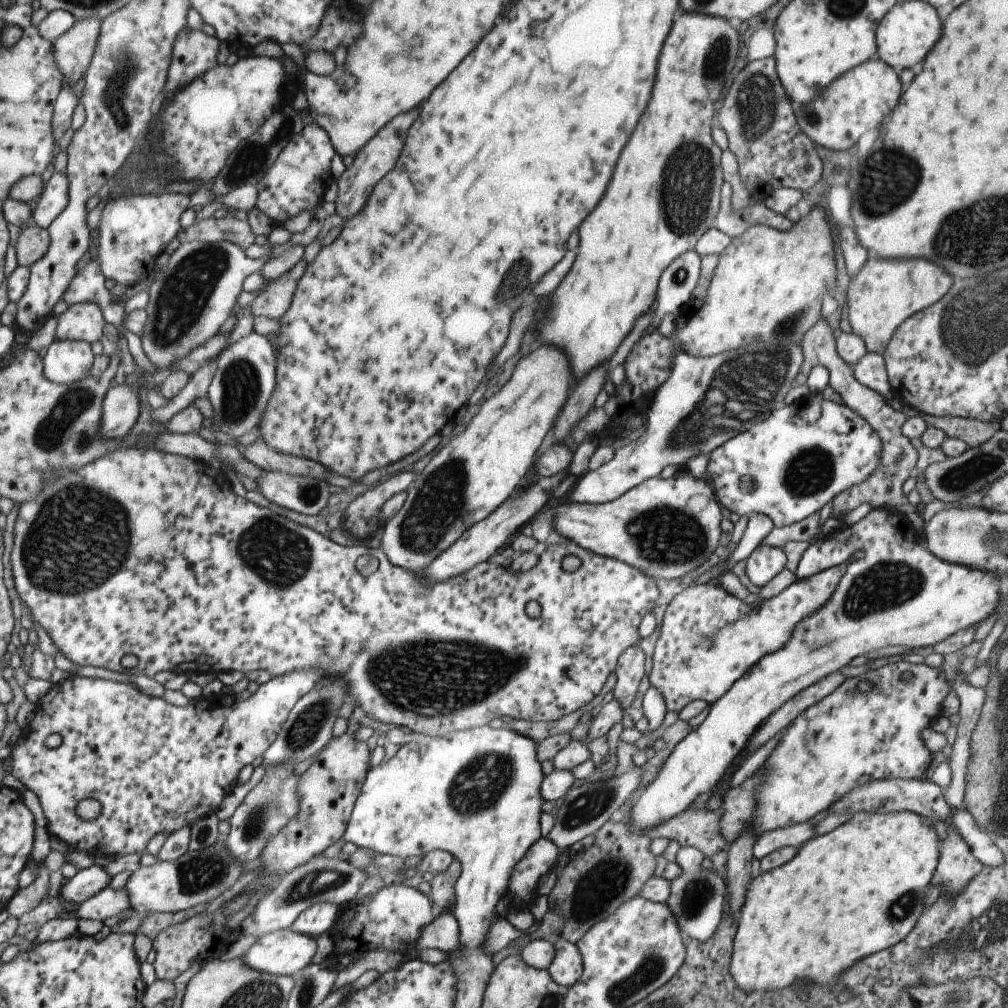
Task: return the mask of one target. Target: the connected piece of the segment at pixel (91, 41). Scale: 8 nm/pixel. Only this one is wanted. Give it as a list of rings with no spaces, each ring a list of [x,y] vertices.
[[[101,20],[76,21],[53,43],[53,57],[62,73],[62,86],[73,87],[85,75],[100,32]]]

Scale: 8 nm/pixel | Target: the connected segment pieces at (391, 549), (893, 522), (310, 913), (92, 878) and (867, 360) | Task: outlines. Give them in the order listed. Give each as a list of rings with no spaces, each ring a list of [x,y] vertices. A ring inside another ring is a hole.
[[[540,346],[538,350],[534,350],[534,352],[530,352],[528,356],[524,356],[524,358],[518,362],[518,366],[514,368],[514,372],[512,372],[512,376],[510,376],[510,382],[504,384],[496,394],[486,399],[484,404],[482,404],[482,408],[480,408],[480,412],[470,420],[466,429],[461,434],[453,437],[450,443],[444,446],[440,452],[426,464],[426,468],[424,468],[420,474],[416,474],[414,480],[407,488],[407,497],[402,508],[400,508],[392,518],[389,518],[389,521],[385,522],[385,527],[381,534],[379,548],[382,549],[382,552],[388,557],[388,560],[390,560],[394,566],[399,566],[409,571],[424,572],[425,568],[435,558],[438,558],[451,544],[454,544],[466,530],[470,529],[473,524],[484,520],[490,513],[493,513],[495,508],[498,508],[502,502],[506,501],[508,496],[519,488],[518,484],[520,484],[522,476],[530,472],[530,468],[532,468],[535,460],[534,456],[538,454],[544,442],[550,439],[550,436],[546,436],[546,434],[552,430],[554,418],[558,416],[558,410],[564,406],[564,402],[566,402],[566,398],[568,398],[568,390],[570,390],[572,384],[574,384],[574,376],[572,376],[572,372],[570,372],[568,358],[566,358],[566,354],[564,354],[562,350],[558,350],[556,346]]]
[[[872,508],[855,525],[840,526],[828,536],[812,541],[798,563],[795,572],[796,582],[838,566],[842,562],[848,562],[848,566],[826,604],[797,622],[789,641],[786,641],[780,650],[763,656],[751,666],[724,696],[711,704],[708,716],[698,729],[688,733],[676,748],[673,748],[670,756],[663,762],[657,777],[652,779],[634,802],[629,820],[632,830],[646,833],[650,827],[684,812],[698,796],[710,792],[728,772],[734,758],[743,753],[746,743],[751,740],[763,722],[805,688],[834,671],[840,671],[844,666],[848,666],[853,658],[866,655],[870,650],[894,644],[906,646],[908,649],[919,646],[924,648],[942,642],[955,632],[982,622],[984,618],[990,616],[1000,599],[998,598],[1000,578],[997,575],[975,571],[936,558],[926,545],[920,542],[913,524],[905,514],[895,509]],[[856,550],[865,552],[864,558],[848,562],[848,558]]]
[[[319,902],[303,910],[290,928],[299,933],[319,936],[322,932],[331,931],[331,924],[338,914],[338,907],[333,902]]]
[[[94,864],[88,868],[80,869],[73,878],[66,880],[61,890],[61,896],[67,901],[81,904],[87,898],[108,887],[110,881],[109,874],[101,866]]]
[[[866,353],[853,366],[853,373],[863,385],[879,392],[884,398],[891,399],[893,396],[883,355]]]

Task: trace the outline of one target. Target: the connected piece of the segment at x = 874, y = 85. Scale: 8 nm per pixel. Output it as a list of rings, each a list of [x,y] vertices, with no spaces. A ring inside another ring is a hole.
[[[874,56],[835,78],[808,104],[791,101],[802,132],[815,144],[830,150],[851,150],[864,132],[878,129],[888,119],[900,98],[899,74]]]

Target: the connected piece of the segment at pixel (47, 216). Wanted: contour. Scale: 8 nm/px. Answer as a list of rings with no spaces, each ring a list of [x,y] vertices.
[[[55,170],[40,193],[39,200],[32,205],[32,218],[39,227],[47,229],[66,208],[68,201],[68,177],[66,173]]]

